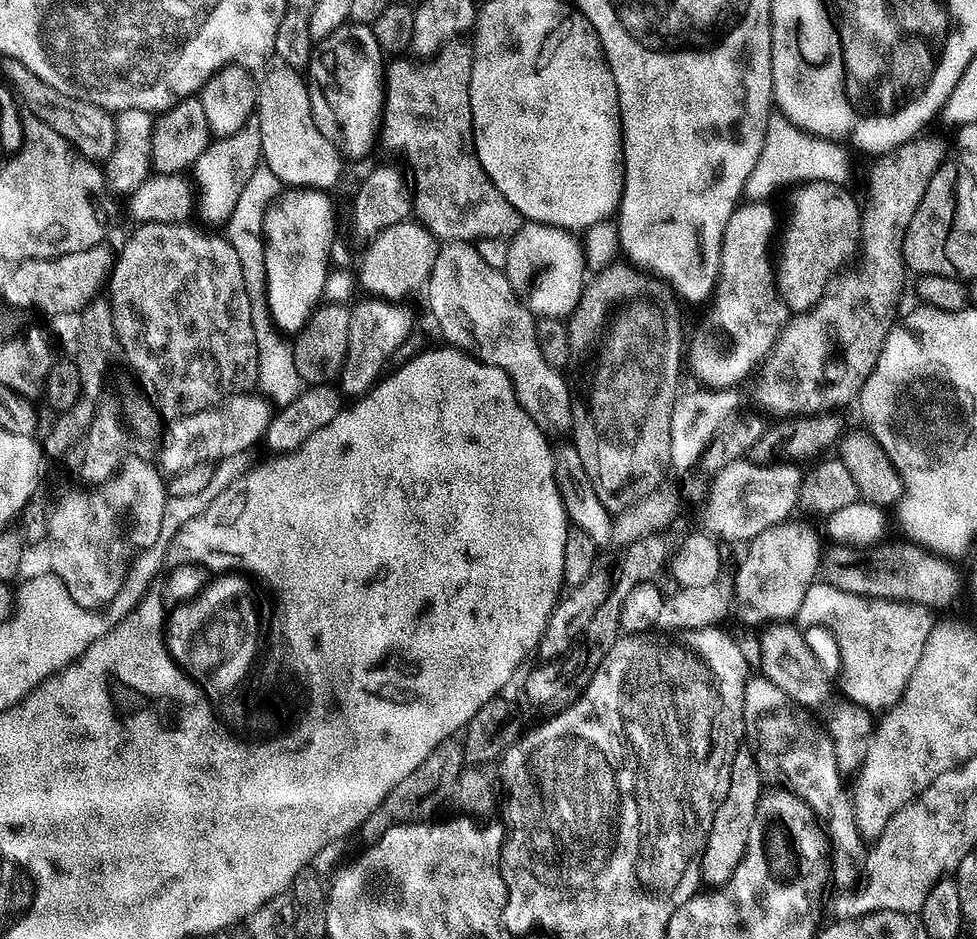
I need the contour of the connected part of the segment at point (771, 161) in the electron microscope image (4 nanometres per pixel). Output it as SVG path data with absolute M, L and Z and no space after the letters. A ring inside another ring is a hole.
M772 111L766 122L766 142L762 142L762 154L758 154L758 162L754 162L754 170L750 170L750 178L746 178L744 183L744 196L749 201L767 201L772 198L768 196L787 184L799 186L815 180L844 184L848 176L848 158L836 144L839 143L823 135L806 134L804 129L786 119L783 112Z

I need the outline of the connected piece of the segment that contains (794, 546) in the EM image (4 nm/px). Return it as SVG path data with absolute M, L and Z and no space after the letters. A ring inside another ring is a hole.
M793 522L775 524L747 545L748 553L736 572L736 596L748 616L764 622L795 621L806 590L817 579L822 547L812 536L803 536Z

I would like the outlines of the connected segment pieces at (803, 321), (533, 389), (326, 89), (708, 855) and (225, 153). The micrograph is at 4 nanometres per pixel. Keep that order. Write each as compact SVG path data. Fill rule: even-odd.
M924 139L907 140L905 144L899 144L894 150L877 155L873 159L876 161L872 164L872 174L868 178L871 197L868 204L866 200L860 221L864 265L861 266L860 272L852 272L849 276L841 275L835 281L830 294L826 294L810 311L793 315L759 369L760 400L766 407L777 412L777 417L805 416L838 410L842 404L848 404L851 400L853 403L860 395L860 387L874 370L876 360L880 356L880 348L894 324L892 315L896 312L896 303L899 302L900 291L904 288L906 265L902 253L903 233L910 226L910 218L914 218L914 210L918 210L918 202L922 202L922 194L926 194L930 178L946 160L944 146L940 141ZM860 299L868 303L868 312L872 315L872 321L869 322L868 328L864 329L860 329L860 320L856 317L860 312Z
M449 240L439 245L439 252L437 258L434 261L433 272L429 276L429 280L426 285L426 295L428 294L428 308L432 311L432 316L436 319L436 324L440 327L440 332L445 336L447 343L451 347L461 349L479 360L483 360L486 364L493 364L498 366L512 379L512 383L516 389L516 396L520 400L520 405L529 412L537 424L541 425L545 433L553 434L557 432L558 435L567 437L572 430L572 390L569 381L566 379L565 373L559 368L555 368L546 362L546 358L542 356L542 346L539 345L538 334L536 333L536 321L537 317L528 309L527 303L521 297L516 295L515 290L510 286L508 277L504 275L503 271L499 267L496 268L479 252L475 243L467 240Z
M353 22L342 25L315 45L314 63L310 68L310 80L314 85L312 113L322 134L336 141L336 147L345 157L364 156L378 144L384 107L386 56L383 54L371 27Z
M740 747L734 758L734 766L730 766L730 790L726 790L726 798L722 798L714 814L714 826L710 826L710 838L702 854L700 878L705 885L727 884L737 866L742 862L744 851L748 849L754 836L756 815L759 812L760 799L764 792L762 791L763 783L765 784L765 781L762 779L760 765L755 755L747 747Z
M256 114L248 119L242 130L209 143L208 149L196 159L194 165L194 180L199 188L198 216L200 212L201 218L205 220L201 221L205 225L220 226L228 221L230 214L234 214L238 194L242 194L246 182L250 182L250 174L254 174L254 170L261 167L263 158L262 128Z

